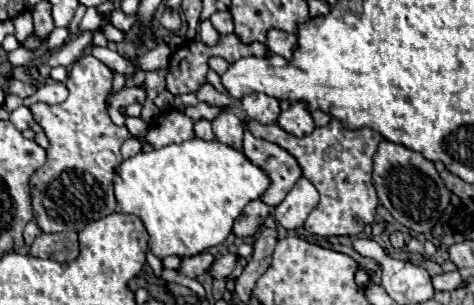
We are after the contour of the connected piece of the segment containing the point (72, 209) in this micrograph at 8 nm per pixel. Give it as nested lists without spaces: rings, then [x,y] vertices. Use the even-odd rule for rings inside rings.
[[[82,54],[68,72],[68,98],[56,106],[36,104],[30,108],[34,120],[44,128],[50,140],[46,164],[30,178],[32,210],[42,232],[80,232],[86,224],[116,210],[116,198],[112,190],[114,168],[122,162],[122,142],[132,138],[132,134],[126,126],[116,126],[108,116],[106,94],[112,88],[112,76],[114,70],[104,62],[92,54]],[[104,152],[112,152],[116,158],[110,170],[104,166],[104,162],[100,164],[100,154]]]

